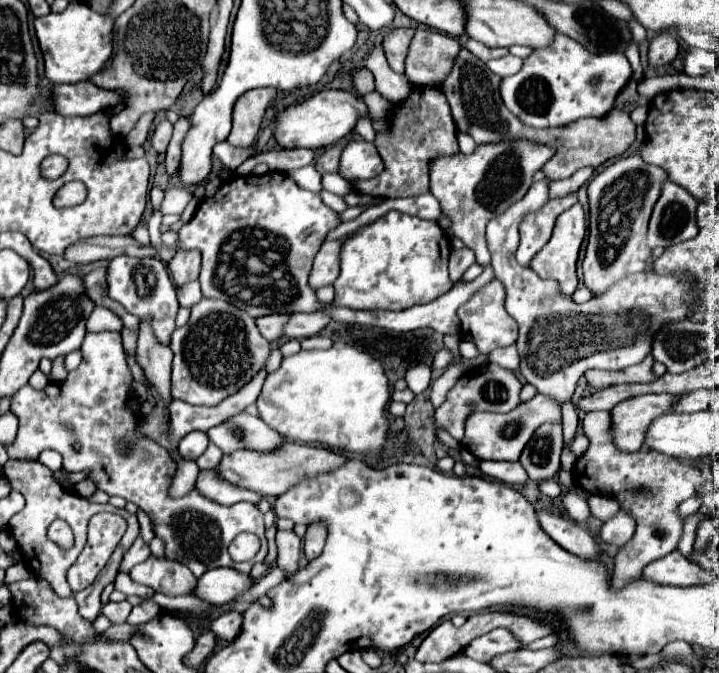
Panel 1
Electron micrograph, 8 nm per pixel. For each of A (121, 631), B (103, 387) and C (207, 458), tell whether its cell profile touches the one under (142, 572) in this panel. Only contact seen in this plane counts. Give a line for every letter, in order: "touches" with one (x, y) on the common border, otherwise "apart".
A: apart
B: touches (183, 564)
C: apart

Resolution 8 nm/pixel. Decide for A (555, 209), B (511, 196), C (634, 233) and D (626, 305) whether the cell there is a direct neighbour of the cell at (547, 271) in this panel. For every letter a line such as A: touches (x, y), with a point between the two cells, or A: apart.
A: touches (551, 232)
B: apart
C: touches (587, 228)
D: touches (550, 279)

